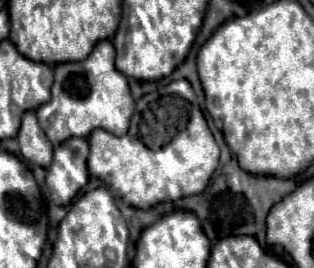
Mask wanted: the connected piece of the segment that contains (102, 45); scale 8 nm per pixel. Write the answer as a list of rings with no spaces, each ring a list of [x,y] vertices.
[[[104,39],[88,55],[88,67],[86,67],[84,61],[78,61],[78,63],[58,63],[54,67],[52,99],[36,109],[38,123],[46,131],[46,137],[50,139],[52,145],[60,145],[62,141],[66,141],[70,137],[88,137],[90,131],[98,129],[98,127],[106,129],[106,131],[110,131],[114,135],[126,135],[128,125],[130,125],[130,117],[134,113],[134,97],[130,95],[130,87],[128,87],[126,77],[116,69],[114,57],[116,57],[114,45],[108,39]]]

